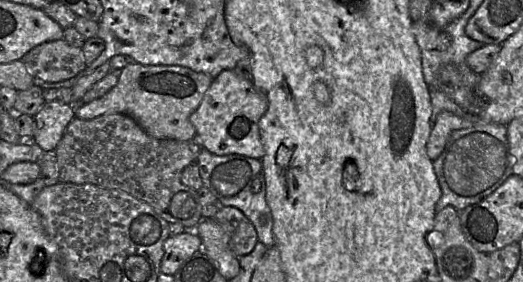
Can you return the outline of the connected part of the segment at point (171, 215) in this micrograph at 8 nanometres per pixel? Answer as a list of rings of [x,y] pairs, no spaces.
[[[110,113],[87,120],[75,117],[67,126],[55,152],[60,182],[122,190],[148,203],[167,222],[193,230],[202,219],[201,205],[197,191],[182,183],[181,174],[186,166],[196,162],[201,149],[196,135],[188,141],[157,139],[149,135],[131,116]]]

